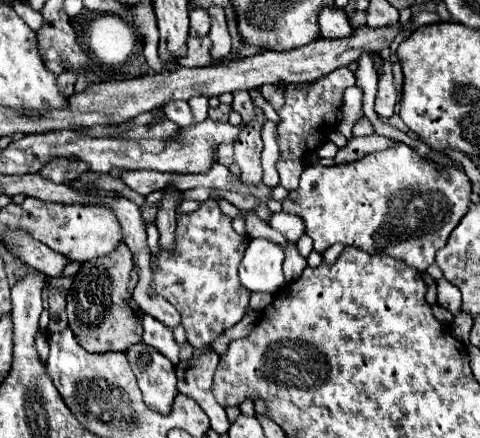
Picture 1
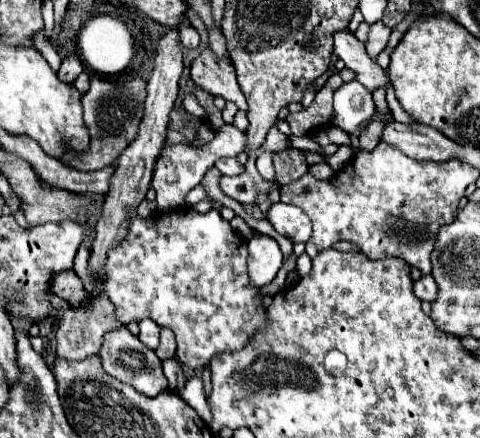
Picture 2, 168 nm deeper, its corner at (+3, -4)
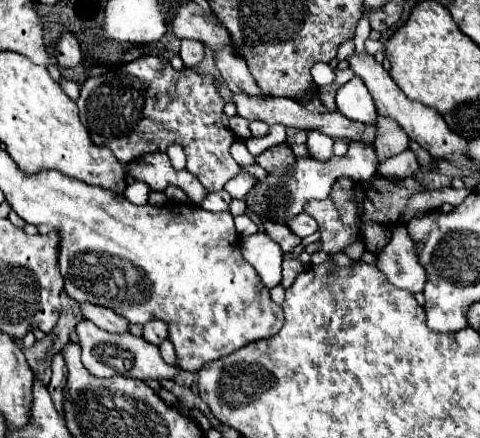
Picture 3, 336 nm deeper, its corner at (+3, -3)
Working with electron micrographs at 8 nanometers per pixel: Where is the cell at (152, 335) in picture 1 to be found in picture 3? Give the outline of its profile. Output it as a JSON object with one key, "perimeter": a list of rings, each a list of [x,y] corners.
{"perimeter":[[[149,321],[145,325],[145,331],[143,331],[143,339],[153,343],[153,345],[161,345],[165,339],[169,337],[169,331],[167,331],[167,323],[165,321]]]}

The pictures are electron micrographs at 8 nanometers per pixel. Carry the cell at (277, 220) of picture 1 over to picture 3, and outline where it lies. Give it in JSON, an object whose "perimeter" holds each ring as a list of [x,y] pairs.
{"perimeter":[[[301,213],[301,215],[297,215],[297,217],[293,217],[293,219],[289,221],[289,229],[291,229],[295,235],[299,235],[299,237],[307,237],[307,235],[311,235],[311,233],[317,231],[317,223],[313,221],[311,215]]]}

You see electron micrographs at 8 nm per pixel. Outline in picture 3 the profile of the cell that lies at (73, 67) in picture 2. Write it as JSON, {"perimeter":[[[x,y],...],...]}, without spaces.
{"perimeter":[[[65,33],[57,45],[57,53],[55,59],[61,67],[73,67],[77,63],[81,63],[81,49],[79,49],[79,41],[73,33]]]}

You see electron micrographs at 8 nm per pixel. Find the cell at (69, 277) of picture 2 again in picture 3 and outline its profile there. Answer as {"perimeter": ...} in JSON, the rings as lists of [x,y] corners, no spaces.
{"perimeter":[[[81,303],[81,307],[83,307],[85,319],[91,319],[97,327],[101,327],[109,333],[127,333],[129,331],[129,321],[125,317],[113,313],[111,309],[89,305],[89,303]]]}

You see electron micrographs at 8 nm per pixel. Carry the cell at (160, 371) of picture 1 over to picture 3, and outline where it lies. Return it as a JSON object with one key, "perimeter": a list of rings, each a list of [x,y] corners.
{"perimeter":[[[83,319],[77,323],[75,333],[79,335],[79,345],[81,345],[81,361],[85,365],[85,369],[101,379],[107,377],[131,377],[131,379],[175,379],[175,375],[179,373],[177,365],[167,365],[165,361],[161,361],[159,349],[155,345],[145,343],[143,337],[133,337],[131,333],[125,335],[115,335],[115,333],[107,333],[103,329],[99,329],[93,321]]]}

